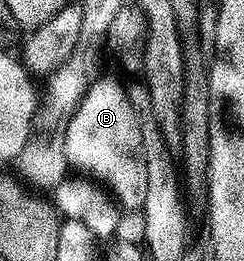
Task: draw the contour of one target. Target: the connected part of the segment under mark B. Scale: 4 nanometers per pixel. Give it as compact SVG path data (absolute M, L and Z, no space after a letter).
M106 75L99 76L93 81L66 129L64 148L69 168L107 188L112 198L125 212L140 211L143 208L146 201L146 165L142 157L140 121L136 110L130 105L128 92L123 82L120 84L118 80L106 77Z

